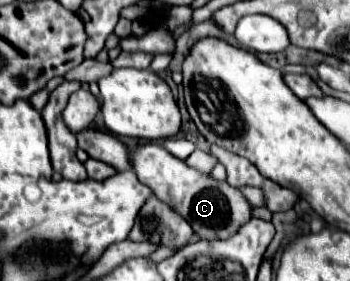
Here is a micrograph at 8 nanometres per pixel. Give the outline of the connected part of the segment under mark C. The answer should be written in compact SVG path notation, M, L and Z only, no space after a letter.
M158 144L140 146L134 154L130 154L130 160L138 180L146 184L158 200L170 204L174 212L180 212L200 240L228 240L252 218L252 208L238 188L216 180L210 174L198 172L188 166L186 160L172 156Z

